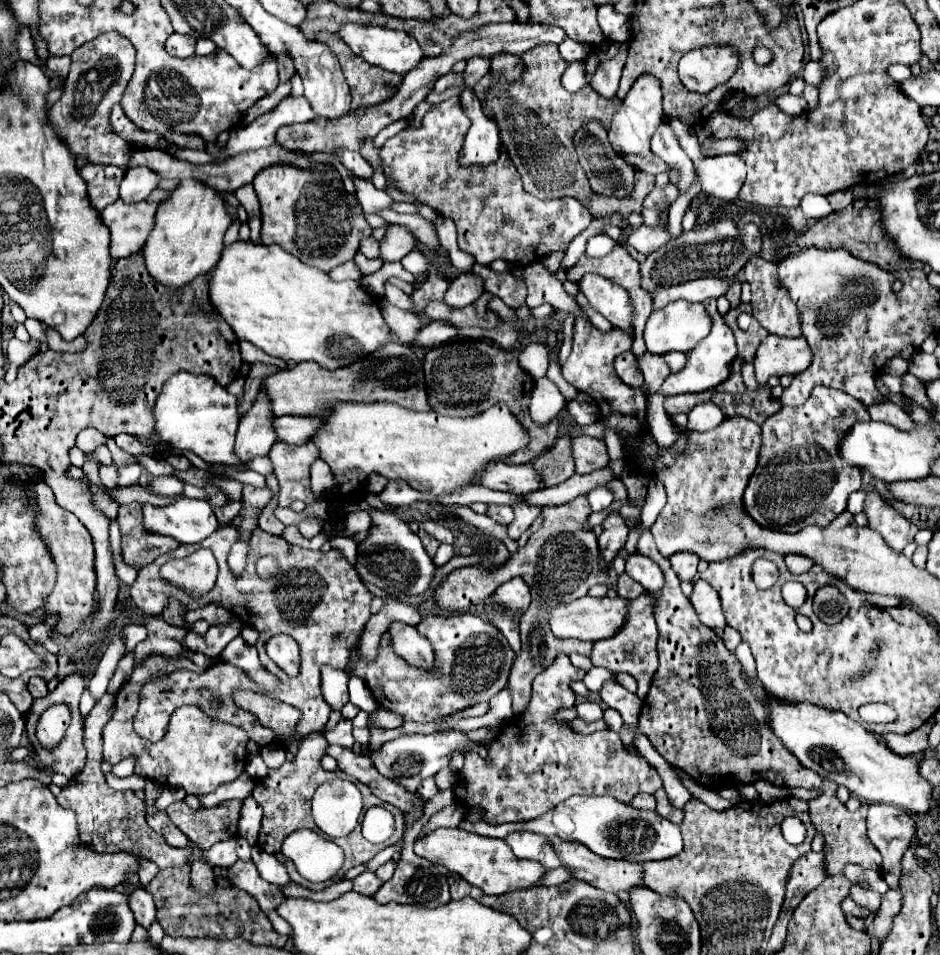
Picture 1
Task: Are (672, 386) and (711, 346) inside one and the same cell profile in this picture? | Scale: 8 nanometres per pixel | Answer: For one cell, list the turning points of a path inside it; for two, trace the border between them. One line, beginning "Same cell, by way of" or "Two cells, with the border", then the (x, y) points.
Same cell, by way of (702, 378)

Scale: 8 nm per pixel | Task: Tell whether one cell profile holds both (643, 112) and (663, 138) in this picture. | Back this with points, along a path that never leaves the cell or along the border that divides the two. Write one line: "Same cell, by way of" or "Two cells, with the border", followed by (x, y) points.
Two cells, with the border (665, 123), (657, 126), (650, 141), (650, 147), (654, 155), (660, 156), (669, 165), (670, 169)

